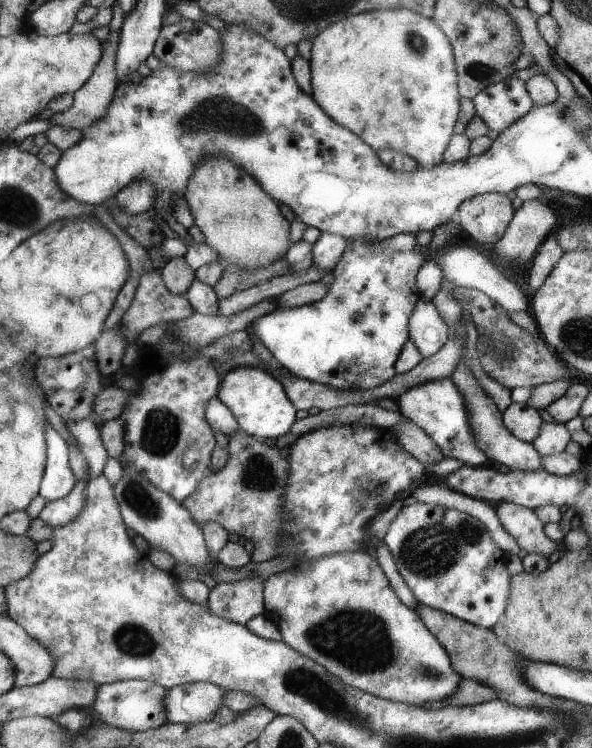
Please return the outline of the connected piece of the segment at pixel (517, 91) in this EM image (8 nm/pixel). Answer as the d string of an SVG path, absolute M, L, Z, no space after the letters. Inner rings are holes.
M515 77L487 86L472 102L475 115L498 134L534 107L525 83Z

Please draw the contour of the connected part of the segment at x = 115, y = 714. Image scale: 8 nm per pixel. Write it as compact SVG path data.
M122 679L118 682L97 685L95 699L90 709L103 718L109 726L126 730L127 732L144 732L166 725L166 710L163 698L167 690L143 680Z

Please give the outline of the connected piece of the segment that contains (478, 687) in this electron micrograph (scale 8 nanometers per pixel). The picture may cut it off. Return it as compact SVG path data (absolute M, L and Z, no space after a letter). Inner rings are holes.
M463 679L459 682L458 690L451 694L450 698L443 701L441 705L431 705L431 709L438 706L471 706L479 705L498 698L498 692L489 686L475 680Z

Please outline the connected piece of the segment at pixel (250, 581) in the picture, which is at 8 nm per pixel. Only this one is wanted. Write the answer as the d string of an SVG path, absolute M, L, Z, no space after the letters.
M255 576L219 583L211 588L206 604L219 618L244 626L251 618L263 613L263 588L263 582Z

